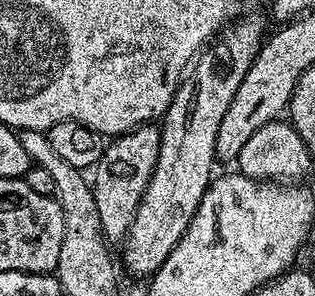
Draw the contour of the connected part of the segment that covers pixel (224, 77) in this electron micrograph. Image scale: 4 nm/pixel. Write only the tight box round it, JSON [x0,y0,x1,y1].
[120,16,264,276]

